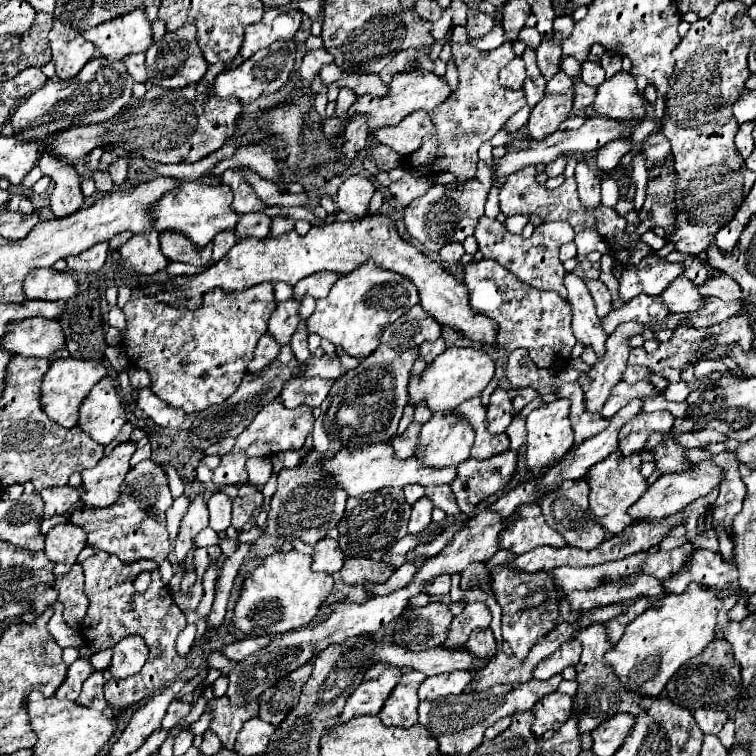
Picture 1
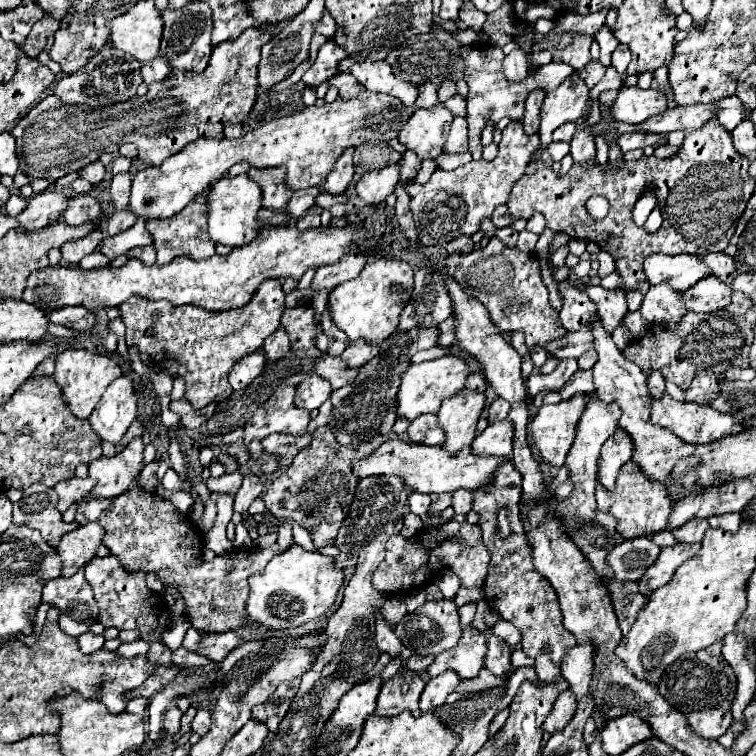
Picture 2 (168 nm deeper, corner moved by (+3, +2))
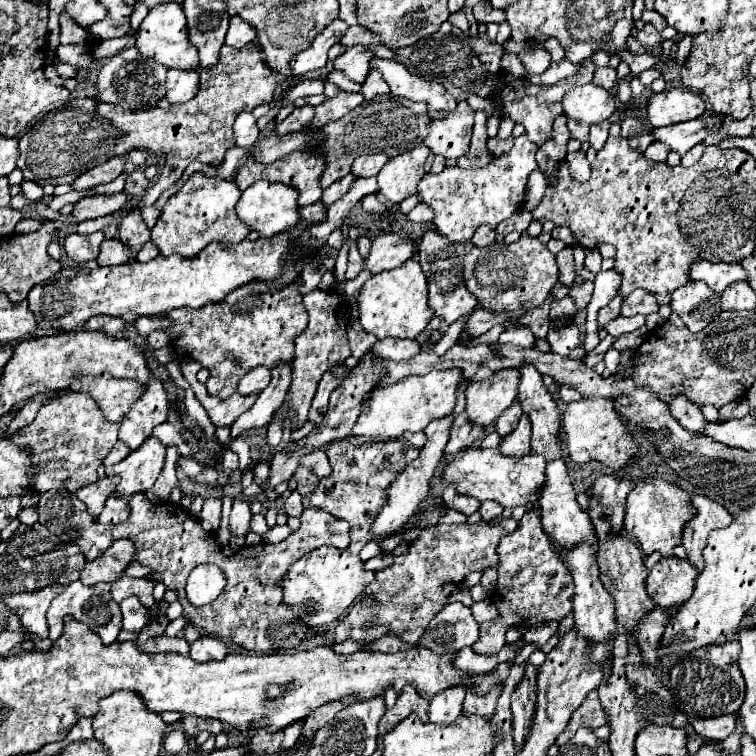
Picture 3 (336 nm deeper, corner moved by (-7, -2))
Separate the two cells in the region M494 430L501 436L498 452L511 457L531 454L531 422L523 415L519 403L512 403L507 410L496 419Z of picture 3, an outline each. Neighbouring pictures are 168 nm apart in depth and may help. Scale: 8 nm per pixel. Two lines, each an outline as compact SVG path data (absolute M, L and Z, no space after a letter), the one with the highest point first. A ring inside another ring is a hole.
M512 403L507 410L496 419L494 430L499 436L504 437L514 431L515 426L518 425L518 421L523 416L522 407L519 403Z
M525 415L521 416L518 425L509 435L501 437L498 452L511 457L521 457L531 454L531 422Z

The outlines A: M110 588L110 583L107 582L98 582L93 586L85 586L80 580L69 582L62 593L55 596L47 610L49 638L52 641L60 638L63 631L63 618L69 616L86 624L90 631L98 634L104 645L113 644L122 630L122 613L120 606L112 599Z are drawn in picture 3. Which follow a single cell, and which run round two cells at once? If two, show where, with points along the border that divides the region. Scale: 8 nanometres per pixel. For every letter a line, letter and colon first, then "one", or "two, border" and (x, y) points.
A: one

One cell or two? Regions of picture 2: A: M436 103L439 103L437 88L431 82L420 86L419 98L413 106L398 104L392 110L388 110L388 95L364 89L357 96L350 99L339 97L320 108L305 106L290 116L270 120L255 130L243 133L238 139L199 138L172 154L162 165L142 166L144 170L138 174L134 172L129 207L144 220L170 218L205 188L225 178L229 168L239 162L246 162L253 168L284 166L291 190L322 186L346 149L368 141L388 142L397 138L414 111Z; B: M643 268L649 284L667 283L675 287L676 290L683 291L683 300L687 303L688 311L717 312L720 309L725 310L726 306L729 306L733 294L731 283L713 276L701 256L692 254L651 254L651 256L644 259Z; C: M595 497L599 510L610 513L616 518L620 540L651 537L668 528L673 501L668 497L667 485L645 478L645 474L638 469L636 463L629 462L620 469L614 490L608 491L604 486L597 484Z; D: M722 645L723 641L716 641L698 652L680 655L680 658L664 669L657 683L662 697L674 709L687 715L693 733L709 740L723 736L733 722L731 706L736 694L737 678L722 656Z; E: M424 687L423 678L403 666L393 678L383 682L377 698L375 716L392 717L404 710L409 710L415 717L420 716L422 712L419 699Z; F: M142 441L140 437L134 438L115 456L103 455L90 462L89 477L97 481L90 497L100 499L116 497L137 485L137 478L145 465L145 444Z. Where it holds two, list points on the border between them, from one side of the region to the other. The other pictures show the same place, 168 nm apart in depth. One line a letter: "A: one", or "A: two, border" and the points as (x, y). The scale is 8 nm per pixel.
A: one
B: two, border (711, 275), (704, 277), (692, 287), (683, 291)
C: one
D: two, border (730, 710), (713, 707), (691, 711), (687, 715)
E: one
F: one

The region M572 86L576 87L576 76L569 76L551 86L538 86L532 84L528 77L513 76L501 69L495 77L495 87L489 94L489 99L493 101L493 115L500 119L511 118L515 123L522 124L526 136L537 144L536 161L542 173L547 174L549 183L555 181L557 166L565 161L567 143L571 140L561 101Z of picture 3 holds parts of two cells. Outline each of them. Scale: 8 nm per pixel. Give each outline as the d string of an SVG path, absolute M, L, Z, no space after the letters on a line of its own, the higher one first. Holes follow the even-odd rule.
M501 69L495 77L495 87L489 94L493 101L493 115L501 118L511 118L525 128L526 136L534 144L541 145L549 141L553 133L553 120L563 113L562 97L572 88L576 87L576 76L569 76L551 86L538 86L532 84L528 77L516 76Z
M559 114L559 117L553 120L553 133L549 141L537 145L536 161L542 170L546 173L548 182L555 181L555 173L560 162L565 161L567 156L567 143L571 140L567 127L565 114Z

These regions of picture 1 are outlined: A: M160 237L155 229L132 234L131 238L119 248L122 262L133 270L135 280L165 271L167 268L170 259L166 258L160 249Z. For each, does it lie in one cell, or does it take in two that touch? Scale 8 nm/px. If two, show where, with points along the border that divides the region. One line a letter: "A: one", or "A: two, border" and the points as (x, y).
A: one

